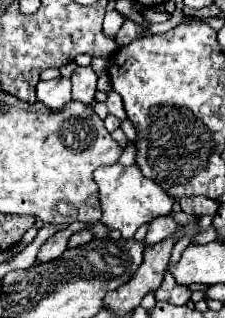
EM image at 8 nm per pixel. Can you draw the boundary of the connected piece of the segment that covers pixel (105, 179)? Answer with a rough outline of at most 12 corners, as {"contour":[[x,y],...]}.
{"contour":[[139,166],[93,172],[101,222],[133,238],[173,198]]}

